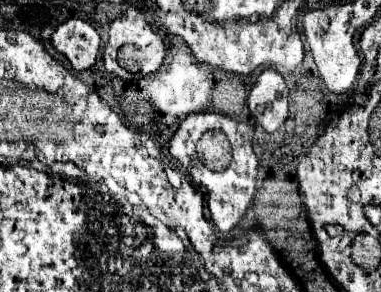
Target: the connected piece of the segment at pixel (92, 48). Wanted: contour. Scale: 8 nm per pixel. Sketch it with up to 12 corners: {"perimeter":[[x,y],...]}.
{"perimeter":[[79,18],[55,30],[51,42],[77,72],[99,54],[97,30]]}

